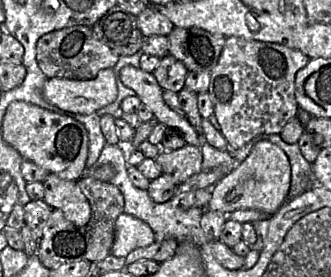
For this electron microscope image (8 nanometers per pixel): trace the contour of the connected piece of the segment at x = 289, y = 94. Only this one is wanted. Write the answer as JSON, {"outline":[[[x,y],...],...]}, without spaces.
{"outline":[[[226,37],[217,64],[210,71],[207,93],[213,104],[220,131],[231,151],[243,147],[261,134],[280,134],[286,123],[297,115],[298,103],[295,99],[295,76],[309,61],[309,57],[298,49],[274,42]]]}

